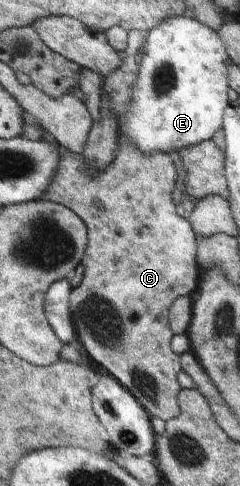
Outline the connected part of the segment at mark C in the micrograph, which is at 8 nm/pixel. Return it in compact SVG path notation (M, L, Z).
M43 130L43 140L52 145L59 153L59 162L55 169L52 179L47 185L46 191L43 193L41 200L51 201L71 209L85 223L88 230L88 243L85 254L83 255L80 264L85 268L85 274L79 288L73 288L70 292L70 311L72 312L72 320L75 320L77 327L77 336L80 342L85 346L85 350L90 354L91 358L105 368L108 374L119 381L121 386L124 386L136 399L141 406L150 414L151 417L161 418L168 421L172 418L177 418L180 413L178 405L178 394L182 389L177 380L177 373L182 370L182 362L180 356L171 348L171 338L173 331L170 329L168 318L170 317L169 309L171 303L180 296L189 295L195 288L198 287L198 280L201 272L198 269L196 261L196 236L194 235L192 226L189 224L187 217L181 217L175 210L175 204L171 202L171 194L176 192L177 171L175 164L171 160L171 155L167 151L157 151L154 153L144 153L129 137L124 137L123 133L119 133L114 151L113 162L107 165L102 171L92 171L88 169L88 164L84 158L77 153L72 153L65 147L62 147L55 139Z

